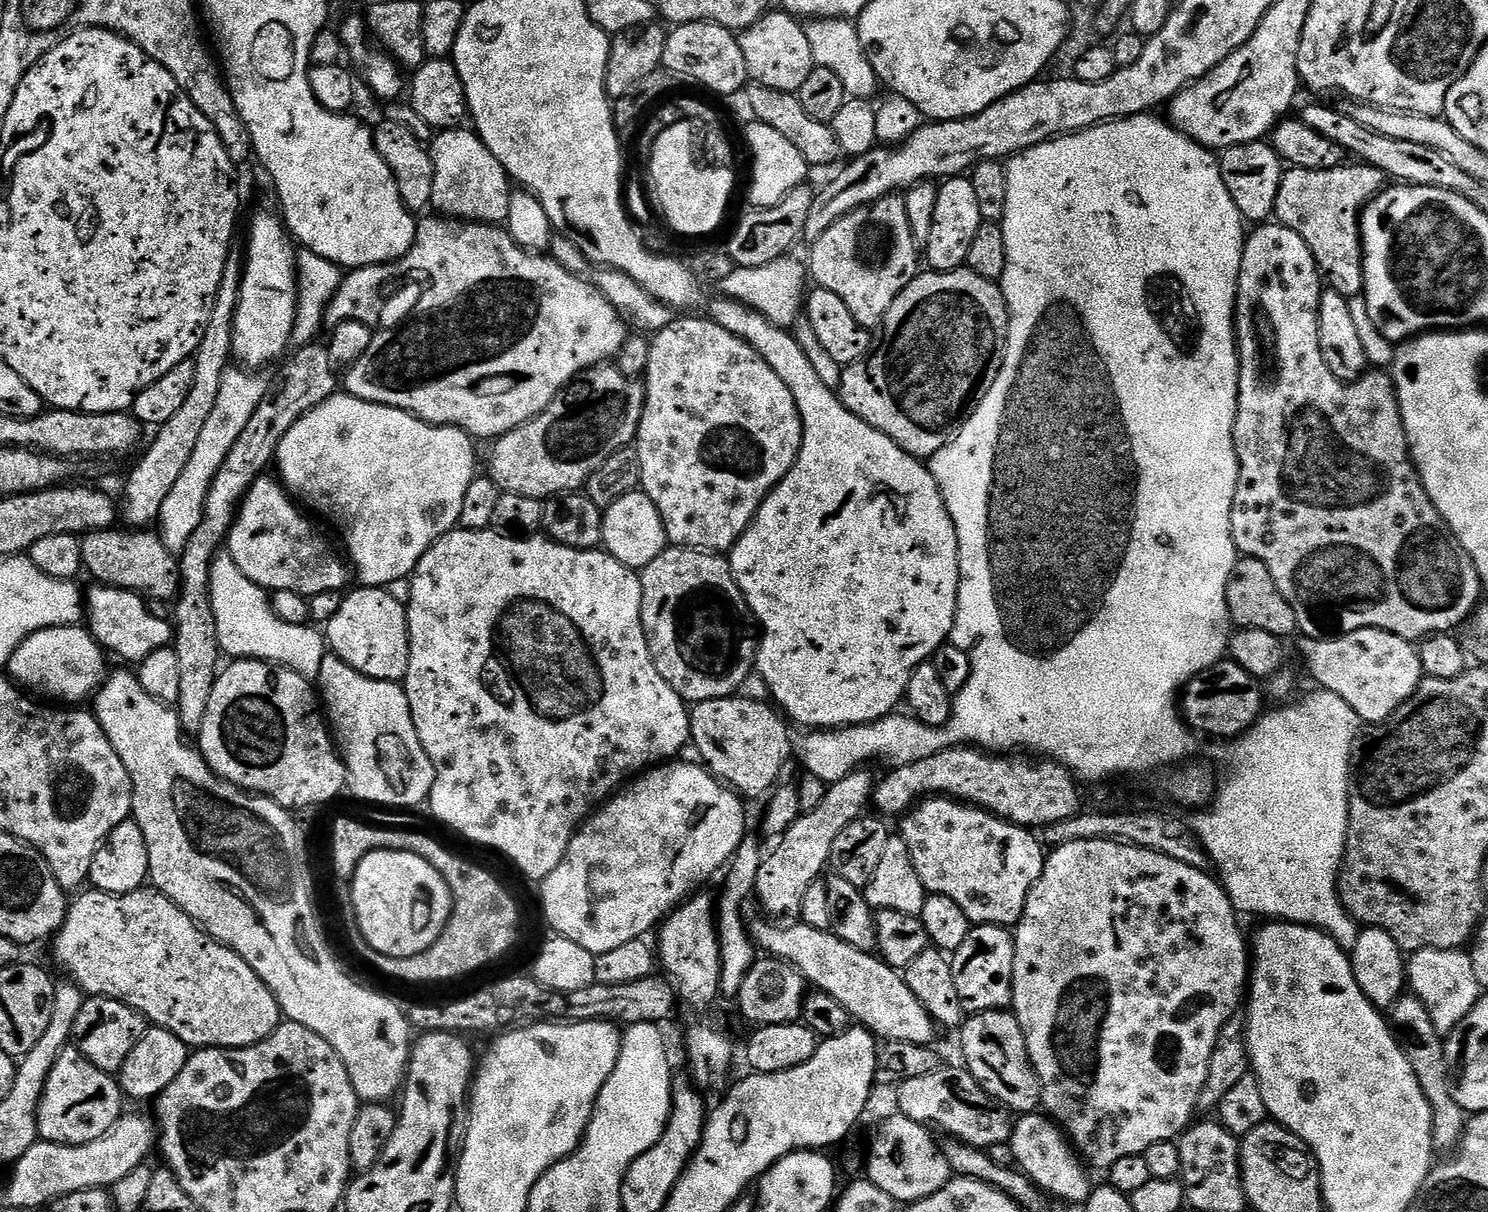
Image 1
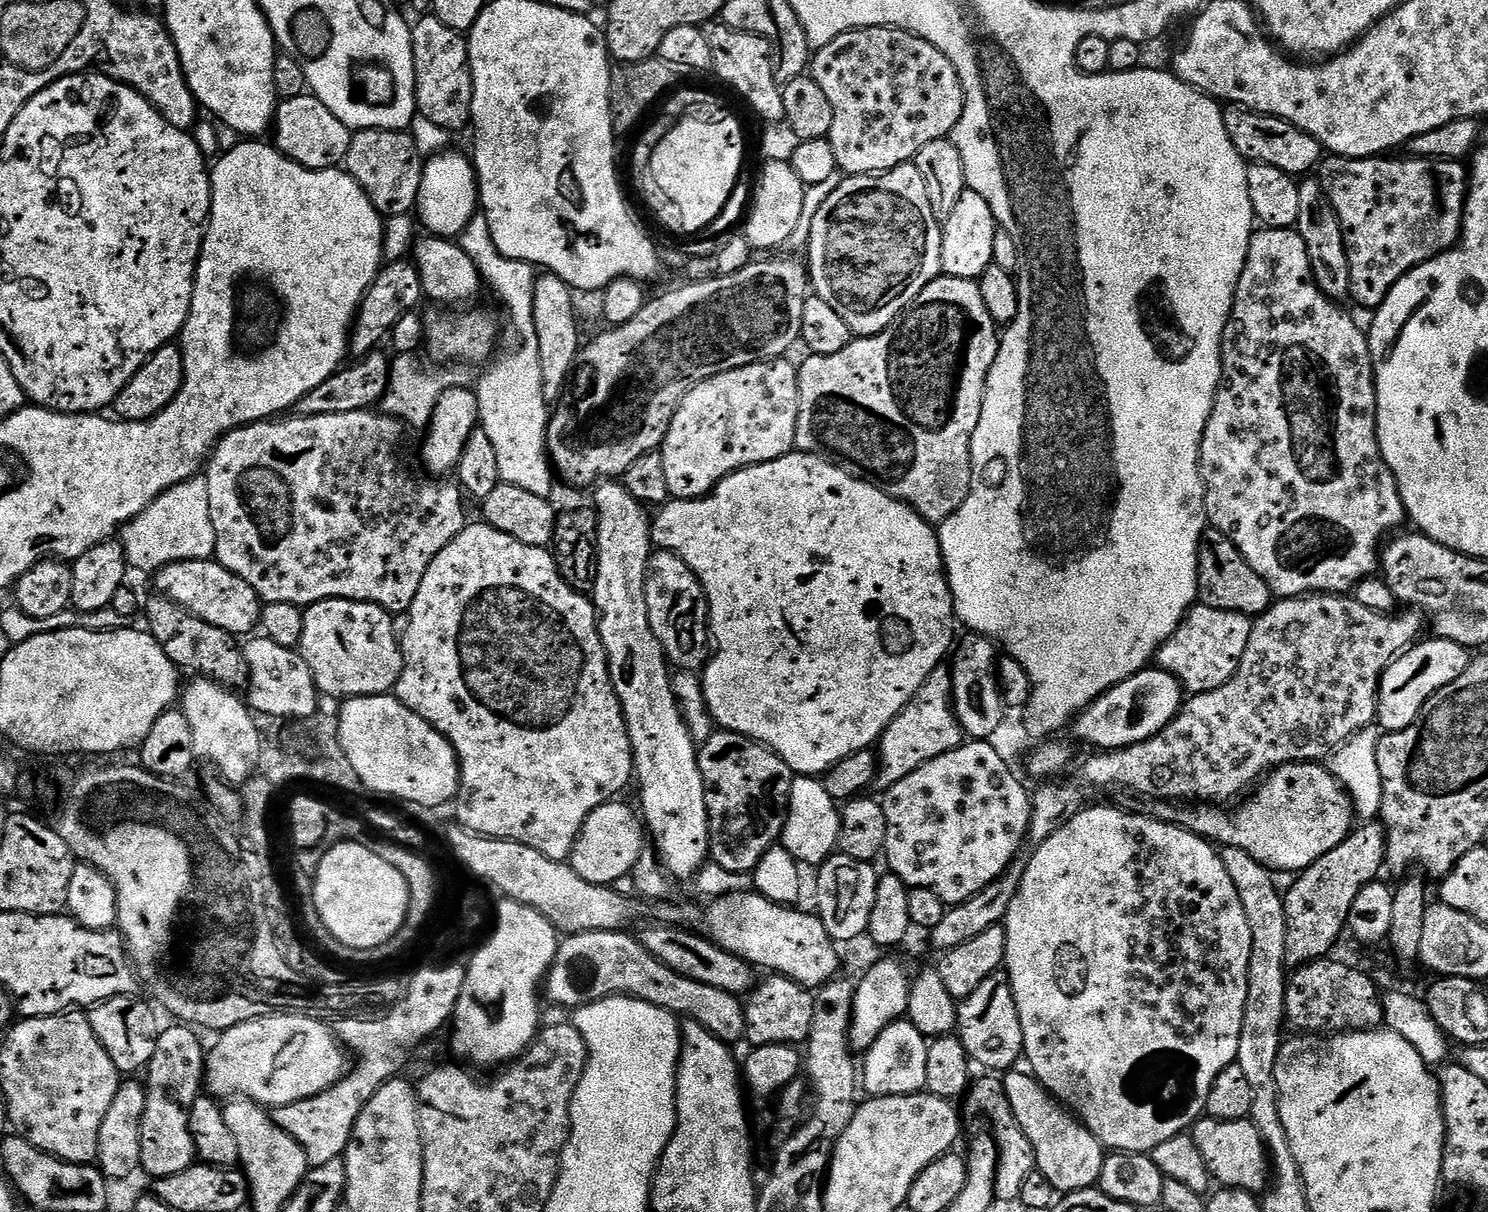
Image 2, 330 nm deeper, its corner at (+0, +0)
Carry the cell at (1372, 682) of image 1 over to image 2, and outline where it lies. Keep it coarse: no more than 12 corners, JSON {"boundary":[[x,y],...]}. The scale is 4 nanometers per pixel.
{"boundary":[[1424,638],[1380,680],[1379,727],[1406,730],[1467,670],[1469,649]]}

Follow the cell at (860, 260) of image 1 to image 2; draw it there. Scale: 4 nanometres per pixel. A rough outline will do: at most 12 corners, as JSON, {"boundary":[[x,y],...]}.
{"boundary":[[915,163],[849,176],[814,214],[810,288],[853,337],[941,275]]}

